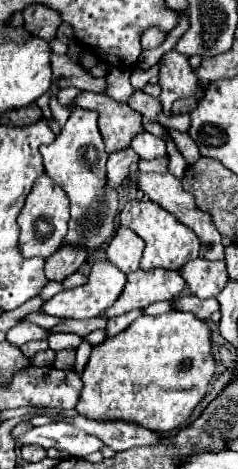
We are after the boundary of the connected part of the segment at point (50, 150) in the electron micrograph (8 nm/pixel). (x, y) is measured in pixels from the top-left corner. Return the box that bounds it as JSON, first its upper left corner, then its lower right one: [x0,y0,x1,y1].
[40,87,118,251]

